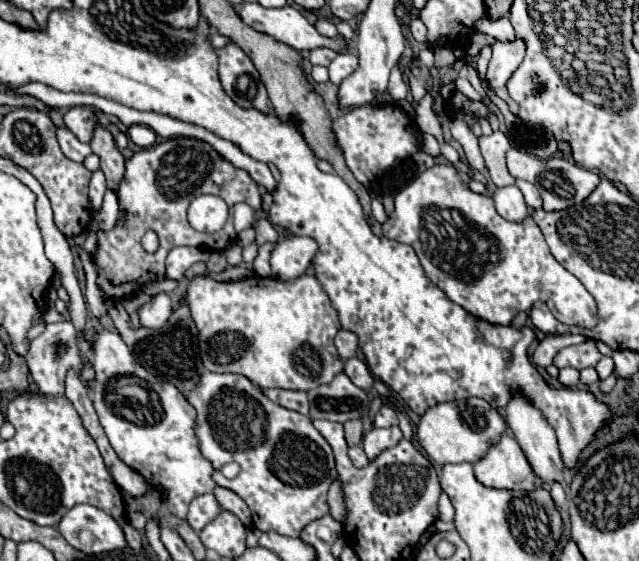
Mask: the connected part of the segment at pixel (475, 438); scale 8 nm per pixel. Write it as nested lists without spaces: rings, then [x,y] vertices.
[[[471,397],[451,403],[437,403],[421,415],[417,425],[417,441],[425,449],[425,453],[439,465],[445,463],[475,463],[495,441],[499,441],[501,433],[507,429],[499,411],[495,411],[487,401]]]

